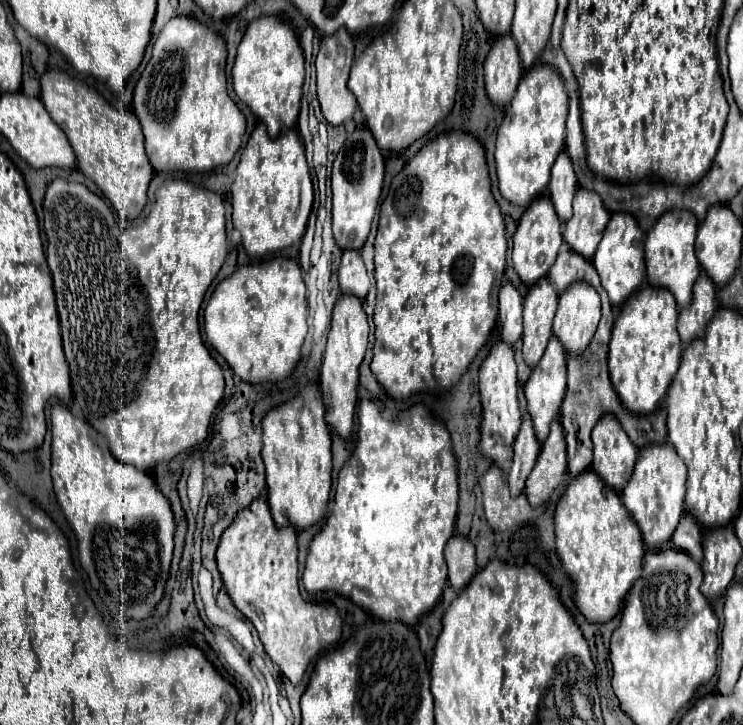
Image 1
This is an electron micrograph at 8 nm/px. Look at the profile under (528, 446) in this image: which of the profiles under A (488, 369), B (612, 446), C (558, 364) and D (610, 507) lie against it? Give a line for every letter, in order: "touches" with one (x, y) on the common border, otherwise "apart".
A: touches (519, 426)
B: apart
C: touches (529, 414)
D: apart

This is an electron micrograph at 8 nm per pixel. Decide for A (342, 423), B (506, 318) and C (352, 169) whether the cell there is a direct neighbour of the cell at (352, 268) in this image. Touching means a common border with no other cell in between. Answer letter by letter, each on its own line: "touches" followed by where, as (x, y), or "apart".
A: touches (352, 295)
B: apart
C: touches (351, 248)

